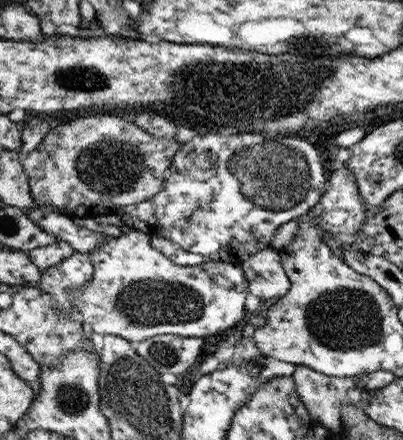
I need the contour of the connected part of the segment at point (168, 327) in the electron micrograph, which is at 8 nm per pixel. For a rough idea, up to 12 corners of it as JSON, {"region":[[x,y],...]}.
{"region":[[135,229],[89,255],[70,298],[132,344],[219,336],[243,318],[239,265],[179,266]]}

